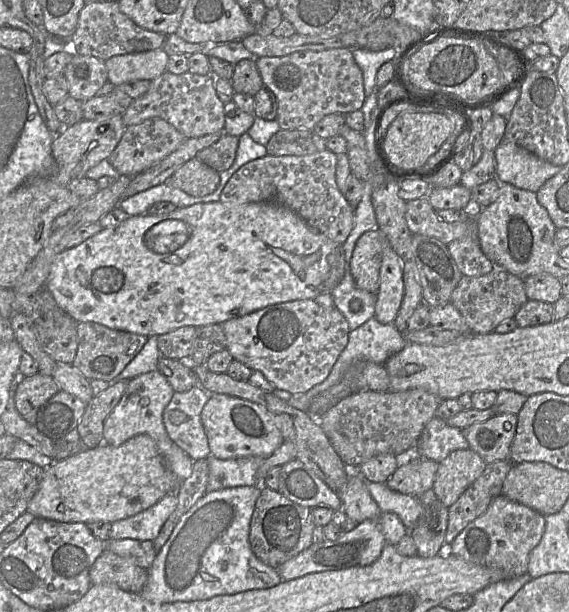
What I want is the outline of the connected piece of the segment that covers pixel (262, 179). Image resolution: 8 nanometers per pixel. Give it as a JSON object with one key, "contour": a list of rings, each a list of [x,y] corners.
{"contour":[[[323,150],[304,156],[266,155],[242,165],[228,180],[220,195],[226,205],[266,202],[295,212],[316,232],[343,244],[354,226],[354,209],[336,184],[336,154]]]}

